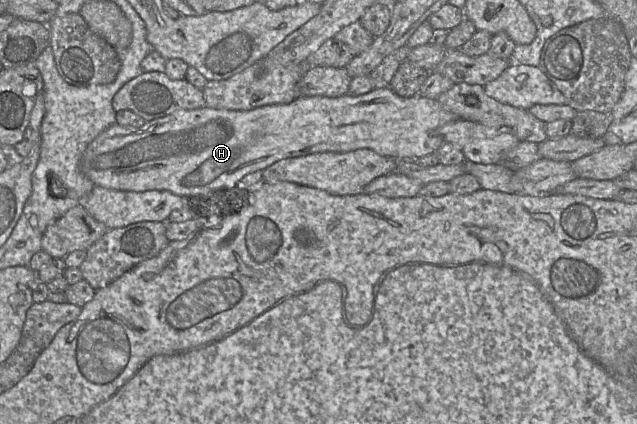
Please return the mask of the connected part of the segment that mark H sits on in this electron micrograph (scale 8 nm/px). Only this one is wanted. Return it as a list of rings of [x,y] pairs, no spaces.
[[[389,86],[370,92],[340,97],[300,96],[289,104],[276,104],[252,110],[215,109],[208,106],[177,110],[146,122],[139,128],[113,124],[87,147],[81,170],[96,186],[112,190],[143,192],[166,190],[191,197],[217,189],[232,189],[249,173],[263,171],[273,163],[322,152],[346,153],[370,149],[379,155],[399,160],[417,160],[436,152],[444,143],[439,128],[459,119],[444,109],[438,100],[418,94],[410,98],[397,95]]]

